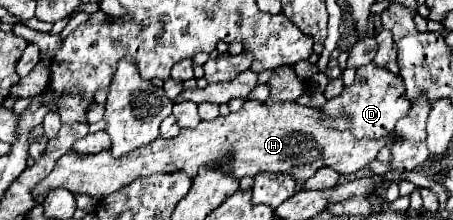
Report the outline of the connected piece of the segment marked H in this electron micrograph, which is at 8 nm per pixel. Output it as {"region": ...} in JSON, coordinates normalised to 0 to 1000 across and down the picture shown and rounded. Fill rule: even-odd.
{"region":[[[543,459],[534,477],[530,505],[508,514],[499,532],[481,532],[464,559],[446,559],[433,586],[402,586],[384,632],[362,632],[349,623],[340,650],[331,650],[327,668],[300,677],[274,714],[247,714],[243,686],[221,686],[208,705],[177,705],[163,677],[155,677],[119,759],[119,777],[75,850],[75,905],[102,895],[110,868],[141,850],[150,868],[159,868],[163,886],[181,886],[194,877],[208,905],[230,905],[243,877],[260,868],[274,841],[287,841],[296,814],[305,805],[327,805],[340,786],[380,786],[380,777],[406,777],[415,805],[428,805],[437,786],[437,759],[472,741],[472,732],[490,732],[490,714],[499,714],[503,695],[512,705],[512,723],[503,732],[503,768],[517,805],[534,814],[543,795],[570,795],[583,777],[614,777],[614,786],[640,786],[658,832],[671,832],[680,805],[689,805],[706,759],[737,759],[746,786],[755,795],[777,795],[795,768],[804,768],[817,732],[830,723],[834,686],[848,659],[861,659],[861,641],[870,641],[870,614],[861,623],[843,623],[843,641],[826,641],[826,632],[786,632],[773,595],[746,595],[733,577],[711,568],[711,514],[698,486],[675,486],[675,477],[658,477],[649,459],[627,459],[627,468],[600,468],[587,477],[578,459]]]}

